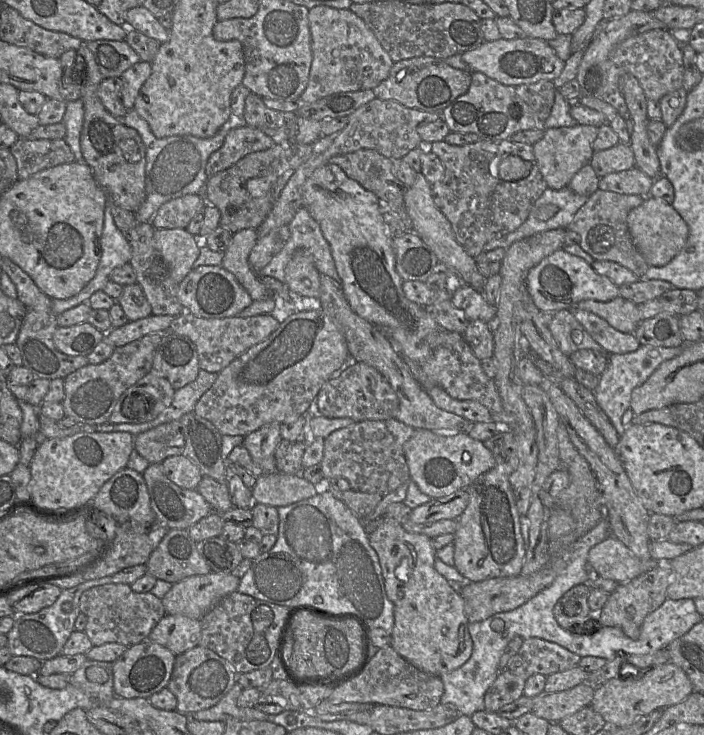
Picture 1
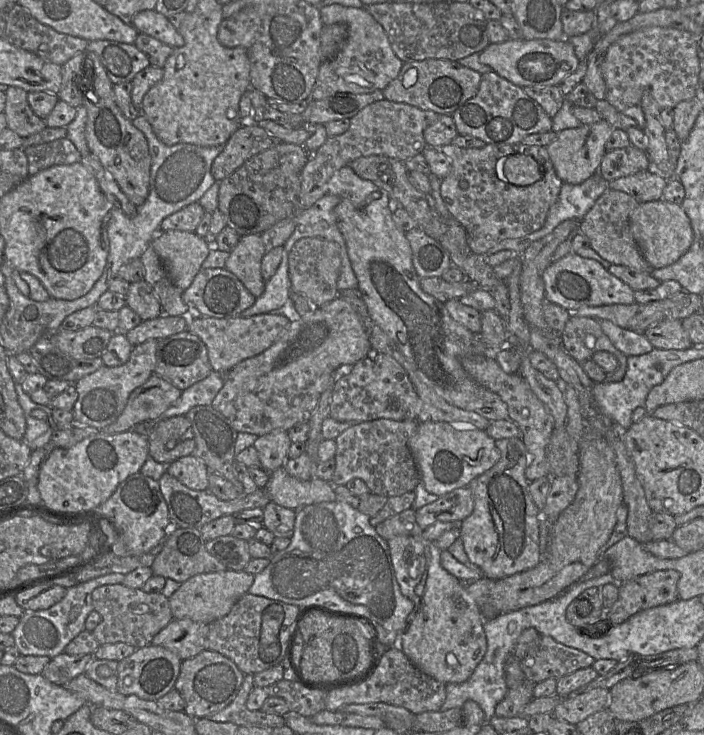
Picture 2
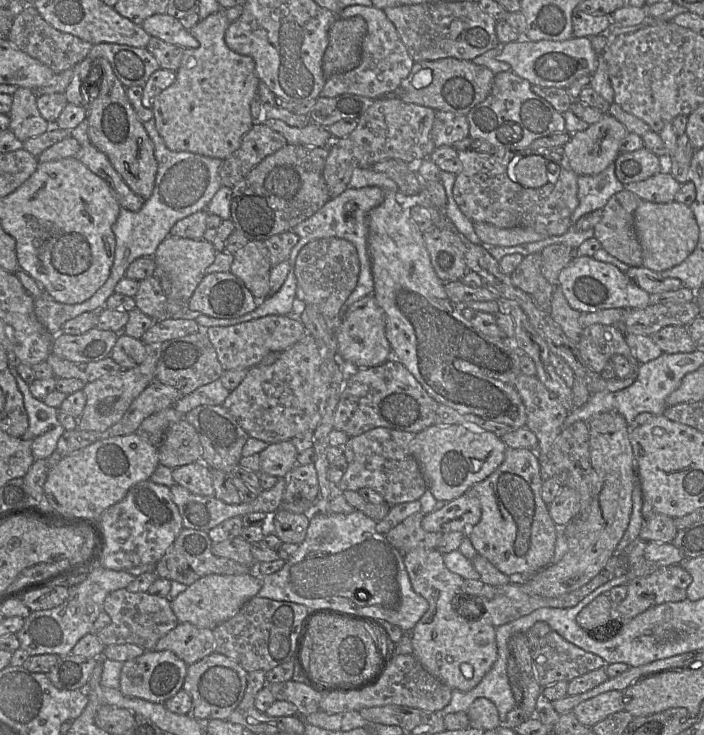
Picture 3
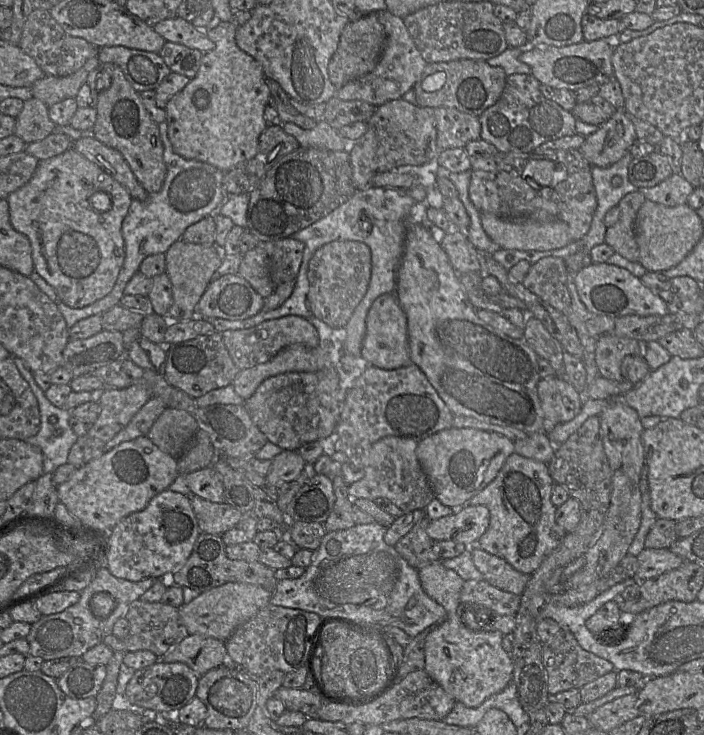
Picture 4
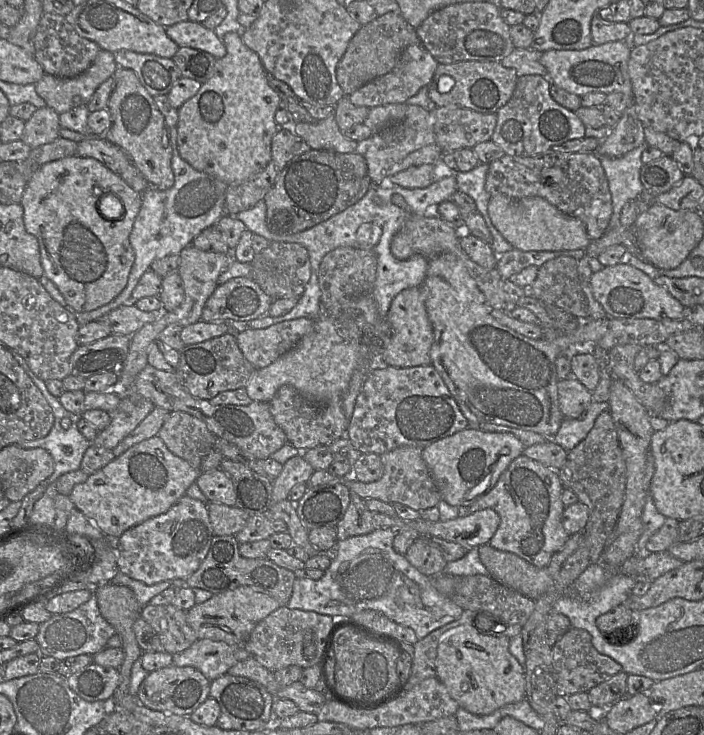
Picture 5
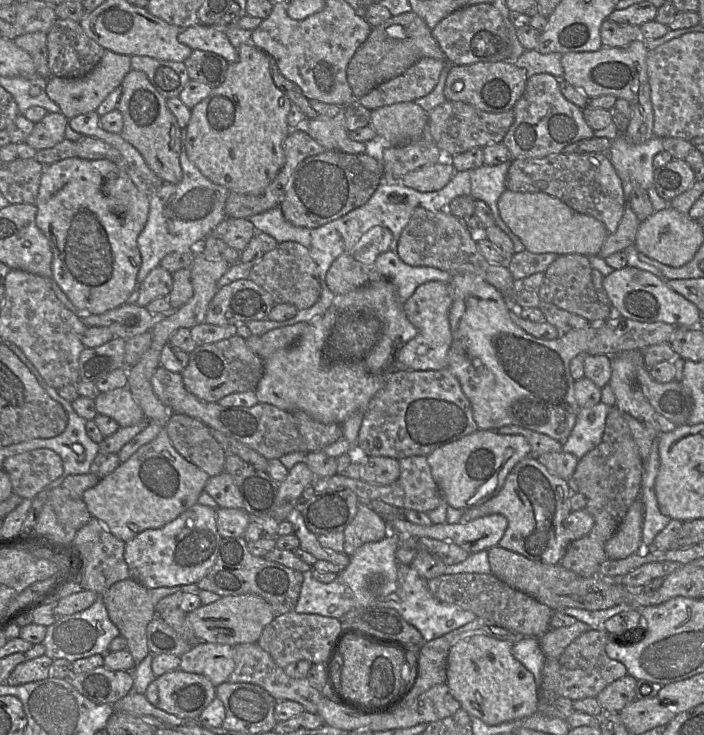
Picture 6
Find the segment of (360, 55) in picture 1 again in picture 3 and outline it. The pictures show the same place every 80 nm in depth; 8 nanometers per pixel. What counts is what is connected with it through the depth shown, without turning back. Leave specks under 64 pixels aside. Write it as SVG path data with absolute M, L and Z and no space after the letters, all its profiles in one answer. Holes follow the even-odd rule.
M374 6L343 7L337 17L341 19L362 17L367 23L367 33L362 42L361 59L358 66L350 71L326 78L321 96L336 97L342 94L354 94L373 99L379 99L385 95L392 96L390 93L408 77L415 63L401 41L394 24L382 9Z

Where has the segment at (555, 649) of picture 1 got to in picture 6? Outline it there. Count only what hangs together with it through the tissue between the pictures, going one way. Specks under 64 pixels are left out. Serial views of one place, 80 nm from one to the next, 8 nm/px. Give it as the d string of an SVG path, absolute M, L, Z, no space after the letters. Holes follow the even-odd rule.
M589 630L574 641L572 641L557 659L559 665L559 682L557 685L557 695L578 700L582 698L595 697L608 685L626 676L626 666L620 661L611 659L606 653L606 645L609 640L615 640L616 644L624 642L627 645L628 637L617 634L608 634L605 630Z

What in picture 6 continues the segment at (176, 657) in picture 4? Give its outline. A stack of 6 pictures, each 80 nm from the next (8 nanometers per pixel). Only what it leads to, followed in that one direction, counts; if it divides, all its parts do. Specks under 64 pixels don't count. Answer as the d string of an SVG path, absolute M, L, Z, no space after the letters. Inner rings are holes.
M198 642L180 657L180 670L203 675L214 686L229 681L235 669L233 649L229 645Z

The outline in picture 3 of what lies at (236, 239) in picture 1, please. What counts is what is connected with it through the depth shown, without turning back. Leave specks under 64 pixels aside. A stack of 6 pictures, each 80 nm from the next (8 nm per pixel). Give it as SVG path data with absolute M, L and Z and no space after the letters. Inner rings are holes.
M249 240L234 254L230 272L240 278L258 300L264 300L270 295L271 268L269 250L265 242Z

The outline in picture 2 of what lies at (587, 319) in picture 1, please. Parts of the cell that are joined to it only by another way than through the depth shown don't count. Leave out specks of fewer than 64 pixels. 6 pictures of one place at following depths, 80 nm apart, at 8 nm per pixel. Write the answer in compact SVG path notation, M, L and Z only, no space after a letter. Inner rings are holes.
M609 320L598 321L611 343L627 357L647 354L654 349L643 333L618 327Z

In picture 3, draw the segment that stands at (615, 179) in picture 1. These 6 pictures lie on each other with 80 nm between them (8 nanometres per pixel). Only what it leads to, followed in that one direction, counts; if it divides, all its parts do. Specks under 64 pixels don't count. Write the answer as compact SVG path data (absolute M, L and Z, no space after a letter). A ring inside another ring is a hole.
M667 167L646 180L624 185L625 190L633 192L642 200L653 203L674 201L680 187L681 184L668 172Z

